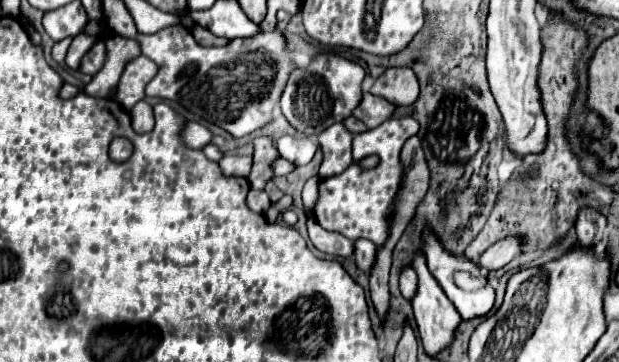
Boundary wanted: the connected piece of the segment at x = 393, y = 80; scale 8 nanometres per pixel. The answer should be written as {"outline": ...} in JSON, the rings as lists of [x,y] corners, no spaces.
{"outline":[[[405,66],[403,68],[387,68],[375,80],[371,92],[375,96],[381,96],[381,98],[389,100],[393,106],[411,106],[417,100],[417,96],[419,96],[419,80],[417,80],[417,76],[415,76],[415,72],[411,68],[405,68]]]}

